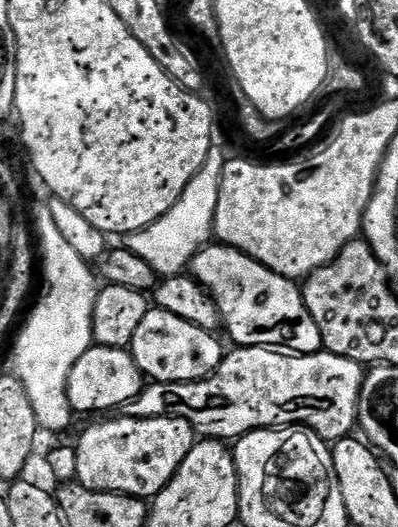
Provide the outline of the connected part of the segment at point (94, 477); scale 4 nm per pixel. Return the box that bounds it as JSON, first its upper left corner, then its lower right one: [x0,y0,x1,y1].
[75,415,195,500]

